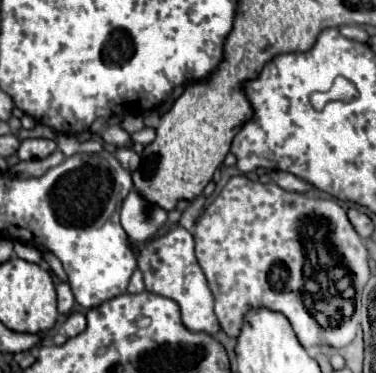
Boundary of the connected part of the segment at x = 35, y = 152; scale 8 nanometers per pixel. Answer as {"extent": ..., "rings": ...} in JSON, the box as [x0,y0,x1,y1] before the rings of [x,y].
{"extent":[17,139,57,161],"rings":[[[23,139],[17,155],[21,161],[43,159],[43,157],[51,155],[55,149],[57,149],[57,145],[51,139]]]}

